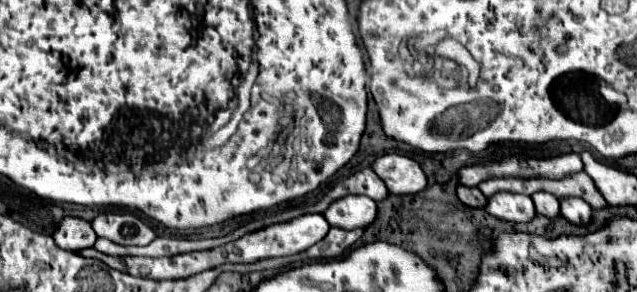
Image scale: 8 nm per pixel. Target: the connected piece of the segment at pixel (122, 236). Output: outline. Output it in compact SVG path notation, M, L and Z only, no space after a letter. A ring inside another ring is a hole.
M128 211L102 213L92 219L92 229L98 237L106 237L118 245L148 245L156 233Z

